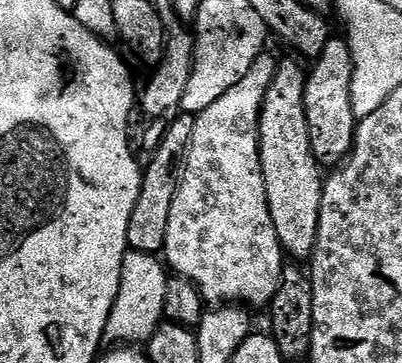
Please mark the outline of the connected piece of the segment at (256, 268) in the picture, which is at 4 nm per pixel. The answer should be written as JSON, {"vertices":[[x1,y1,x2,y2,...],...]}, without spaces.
{"vertices":[[259,54,257,60,253,60,253,68,249,68,249,72,245,72,245,76,241,76,221,100,209,104,209,108,197,115,177,196,173,208,169,208,169,232,165,232,162,257,178,277,187,278,199,289,207,304,270,307,285,267,283,245,277,240,273,216,269,216,259,155,259,117,277,65,276,59,271,59,269,54]]}

